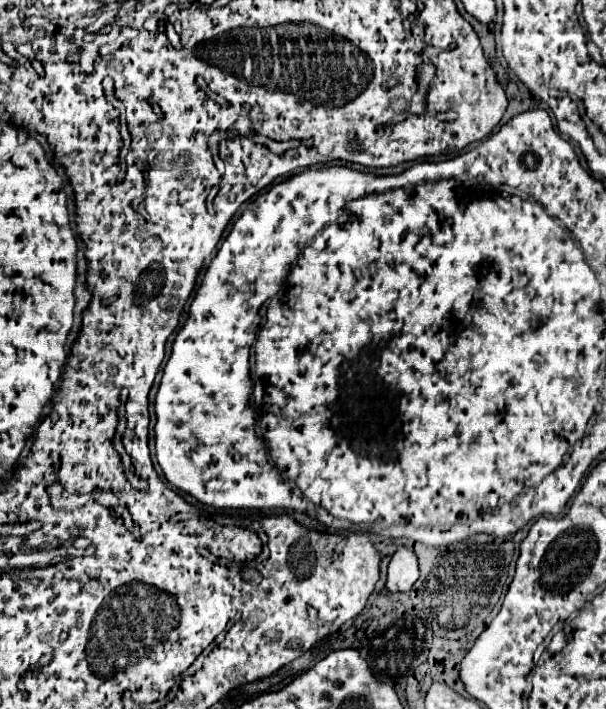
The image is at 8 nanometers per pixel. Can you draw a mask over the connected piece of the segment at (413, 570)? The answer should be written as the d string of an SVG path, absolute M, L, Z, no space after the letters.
M400 547L388 565L386 589L390 593L408 593L418 579L418 561L412 549Z

